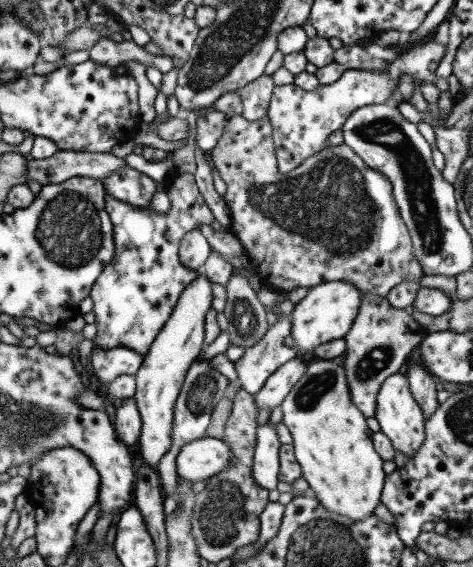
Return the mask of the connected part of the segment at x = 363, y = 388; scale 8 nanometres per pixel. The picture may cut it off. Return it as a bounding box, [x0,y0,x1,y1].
[339,294,422,419]

